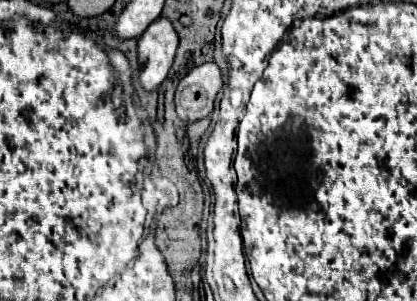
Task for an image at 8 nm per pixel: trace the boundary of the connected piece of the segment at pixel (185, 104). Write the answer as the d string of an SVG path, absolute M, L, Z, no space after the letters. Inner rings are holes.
M215 61L191 69L177 87L175 107L177 115L185 121L197 121L213 111L215 97L223 87L223 75Z

